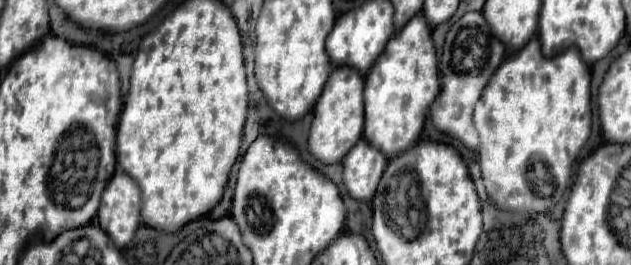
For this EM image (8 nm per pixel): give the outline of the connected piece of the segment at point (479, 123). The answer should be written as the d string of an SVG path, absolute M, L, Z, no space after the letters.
M533 37L519 51L505 55L505 61L497 67L497 73L489 79L481 101L475 105L473 121L481 139L479 145L479 165L483 175L483 185L489 199L507 211L549 211L565 193L571 179L571 165L577 159L581 147L591 135L591 93L589 93L591 73L589 65L583 61L577 49L567 49L565 55L557 59L547 59L541 53L541 43Z

